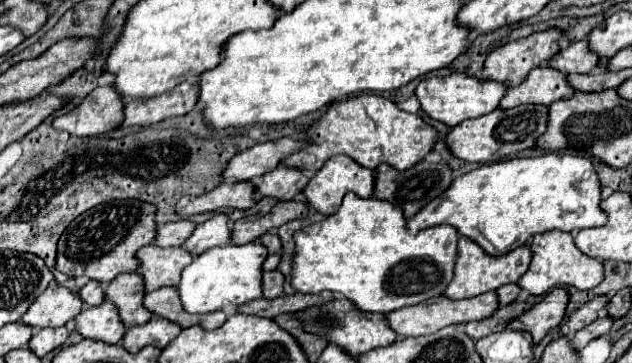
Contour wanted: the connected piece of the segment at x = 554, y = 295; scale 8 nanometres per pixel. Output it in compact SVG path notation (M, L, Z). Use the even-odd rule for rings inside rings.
M557 287L545 295L545 299L537 305L533 305L529 311L525 311L521 317L517 317L511 323L511 329L529 331L533 335L533 341L539 343L553 327L559 327L565 309L569 305L569 293L563 287Z

